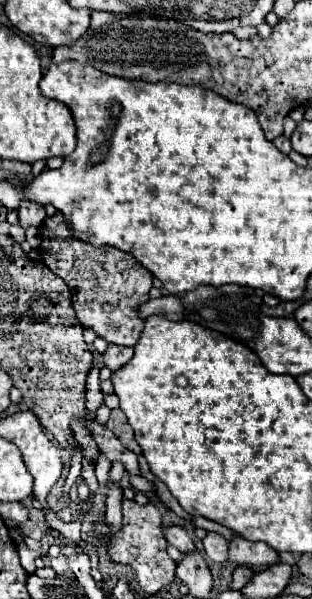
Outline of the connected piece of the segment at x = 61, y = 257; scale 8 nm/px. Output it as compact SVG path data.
M56 213L54 217L46 219L42 223L42 245L40 245L40 255L44 259L44 263L60 277L66 281L66 285L72 291L72 307L76 309L76 315L80 319L80 323L84 327L94 329L94 333L102 339L106 339L108 343L114 345L126 345L126 347L134 347L140 339L140 333L144 329L144 323L138 317L138 305L148 301L148 291L152 289L152 273L148 269L142 269L142 265L138 265L138 261L134 261L134 257L120 253L118 249L94 249L82 241L74 241L70 235L70 229L64 221L64 217L60 213Z

